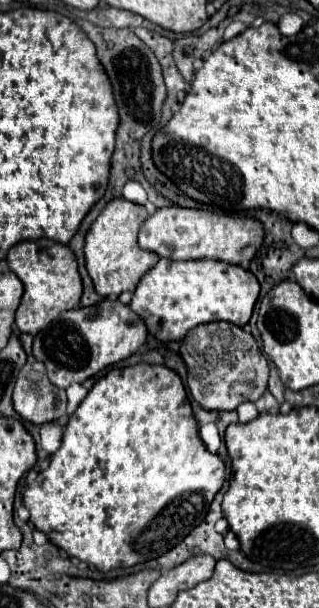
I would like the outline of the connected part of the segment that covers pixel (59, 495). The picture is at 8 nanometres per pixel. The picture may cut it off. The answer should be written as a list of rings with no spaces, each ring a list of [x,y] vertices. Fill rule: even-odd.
[[[134,365],[134,367],[126,367],[120,371],[110,371],[106,377],[102,377],[86,395],[86,399],[78,405],[78,409],[72,413],[66,429],[64,429],[64,437],[62,437],[62,445],[60,449],[50,457],[50,465],[48,469],[40,471],[38,477],[28,483],[26,493],[24,493],[24,505],[30,511],[30,523],[46,533],[46,537],[50,539],[52,545],[56,545],[58,549],[66,551],[68,557],[76,557],[80,561],[84,561],[88,567],[96,569],[96,571],[112,571],[112,569],[126,569],[150,559],[156,559],[164,553],[168,553],[170,549],[174,549],[196,525],[200,525],[200,521],[204,521],[210,503],[214,499],[214,495],[220,491],[224,483],[224,463],[220,461],[218,455],[212,455],[206,451],[204,443],[200,441],[198,435],[198,425],[196,419],[192,415],[192,407],[190,401],[186,397],[184,385],[180,381],[180,377],[168,369],[168,367],[160,367],[160,365]]]

